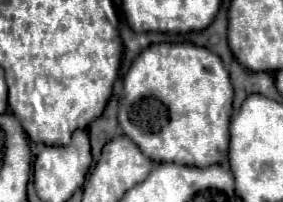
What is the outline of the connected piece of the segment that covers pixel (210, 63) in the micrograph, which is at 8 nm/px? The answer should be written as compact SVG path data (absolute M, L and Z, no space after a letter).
M153 44L143 50L123 80L123 104L119 108L119 124L129 140L153 162L173 162L185 166L213 166L227 160L229 118L233 106L233 86L221 58L207 48L183 44Z

